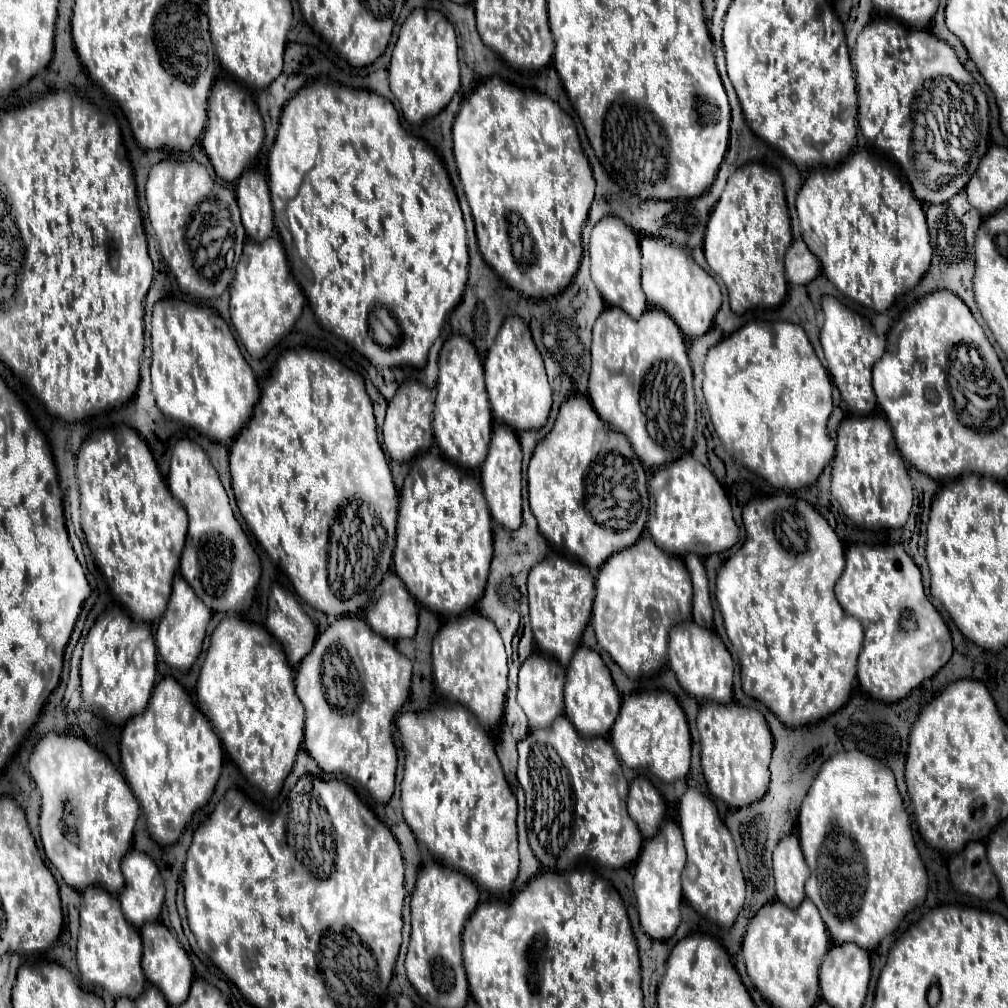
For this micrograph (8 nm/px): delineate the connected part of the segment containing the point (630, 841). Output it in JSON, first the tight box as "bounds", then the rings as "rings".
{"bounds":[517,716,643,872],"rings":[[[559,716],[551,728],[533,730],[519,742],[519,768],[517,778],[527,796],[527,830],[529,844],[545,870],[565,872],[575,866],[579,858],[593,858],[601,866],[621,868],[631,864],[641,850],[643,836],[635,820],[627,814],[627,780],[615,758],[613,746],[605,738],[583,738],[571,726],[567,716]]]}

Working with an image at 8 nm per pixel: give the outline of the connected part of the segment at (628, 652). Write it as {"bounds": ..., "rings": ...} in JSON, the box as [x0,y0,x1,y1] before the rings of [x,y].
{"bounds":[593,538,693,678],"rings":[[[639,538],[635,546],[629,546],[627,550],[613,554],[601,566],[597,576],[597,590],[599,594],[595,596],[593,604],[593,628],[601,648],[609,652],[609,656],[629,678],[657,672],[667,660],[669,628],[691,616],[693,587],[691,576],[683,566],[683,560],[663,554],[663,550],[659,550],[659,546],[651,542],[651,538]]]}

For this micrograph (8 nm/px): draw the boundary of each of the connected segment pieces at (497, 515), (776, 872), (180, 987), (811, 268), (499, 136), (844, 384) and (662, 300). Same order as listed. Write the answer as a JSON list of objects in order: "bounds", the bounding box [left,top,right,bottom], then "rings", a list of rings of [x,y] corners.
[{"bounds":[481,424,523,530],"rings":[[[501,424],[495,426],[489,444],[489,454],[481,468],[481,484],[493,520],[509,530],[521,526],[521,462],[523,462],[523,452],[515,430],[507,430],[507,426]]]},{"bounds":[773,834,809,908],"rings":[[[797,834],[781,838],[773,850],[773,876],[777,898],[789,908],[797,908],[805,900],[805,880],[809,878],[809,866],[803,858]]]},{"bounds":[141,922,193,1006],"rings":[[[147,922],[143,930],[145,930],[145,952],[143,952],[141,964],[143,964],[143,972],[147,980],[163,992],[163,996],[167,998],[171,1006],[185,1002],[189,988],[191,988],[191,980],[193,980],[193,966],[191,966],[187,952],[179,946],[179,942],[161,922]]]},{"bounds":[785,240,821,284],"rings":[[[795,240],[785,254],[785,274],[789,284],[809,284],[821,272],[821,262],[807,250],[803,240]]]},{"bounds":[453,76,595,298],"rings":[[[499,76],[487,78],[485,82],[481,82],[475,92],[461,104],[455,124],[453,124],[453,154],[455,154],[455,162],[457,162],[457,170],[463,182],[463,190],[465,196],[469,200],[471,212],[473,212],[473,220],[475,220],[475,230],[477,230],[477,240],[479,240],[479,250],[485,258],[485,262],[517,292],[529,296],[529,298],[547,298],[553,296],[557,292],[561,292],[563,288],[567,288],[573,280],[573,276],[577,274],[579,268],[579,260],[581,260],[581,228],[587,220],[593,196],[595,196],[595,180],[593,180],[593,172],[591,166],[587,162],[587,156],[583,154],[575,124],[571,120],[569,114],[565,114],[559,104],[555,100],[551,100],[549,96],[537,92],[537,90],[523,90],[517,88],[515,84],[505,82]]]},{"bounds":[821,296,885,416],"rings":[[[823,296],[821,308],[825,314],[825,320],[821,326],[821,346],[825,350],[827,370],[835,382],[835,386],[839,388],[841,398],[845,400],[847,408],[853,414],[865,416],[865,414],[873,412],[877,406],[875,392],[871,386],[871,370],[885,352],[885,340],[875,332],[873,324],[867,318],[863,318],[861,314],[843,306],[837,298]]]},{"bounds":[641,238,721,338],"rings":[[[641,238],[643,254],[643,292],[649,306],[665,310],[687,338],[695,338],[711,330],[715,312],[721,308],[721,292],[717,282],[695,262],[687,246],[675,246],[669,238]]]}]

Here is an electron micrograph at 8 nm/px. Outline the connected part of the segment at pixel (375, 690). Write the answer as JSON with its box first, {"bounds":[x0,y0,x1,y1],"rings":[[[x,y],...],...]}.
{"bounds":[295,616,411,802],"rings":[[[341,616],[319,634],[313,650],[303,658],[295,686],[305,708],[305,750],[325,772],[341,772],[363,784],[377,802],[389,802],[395,788],[397,750],[391,738],[391,722],[409,696],[411,660],[403,656],[395,642],[377,636],[367,622],[357,616]]]}

